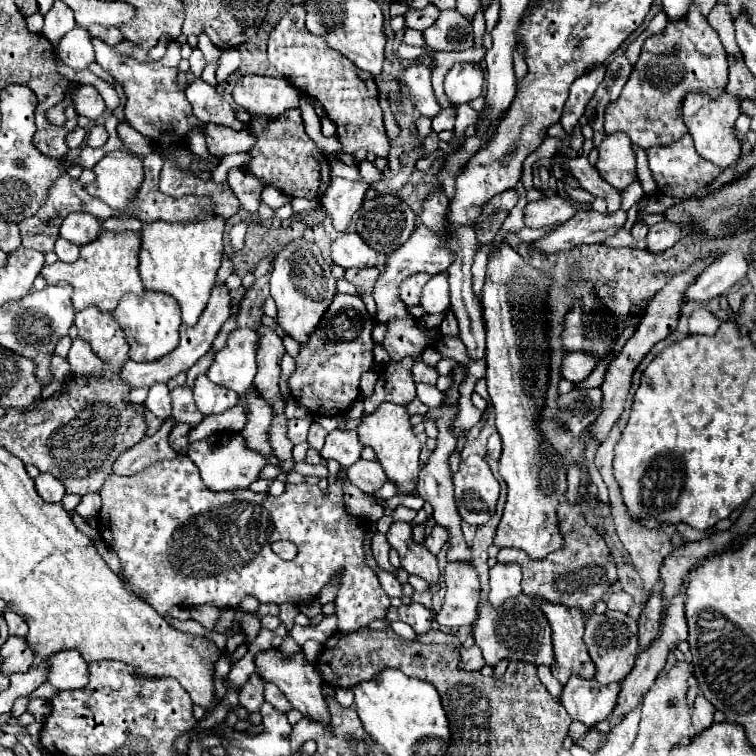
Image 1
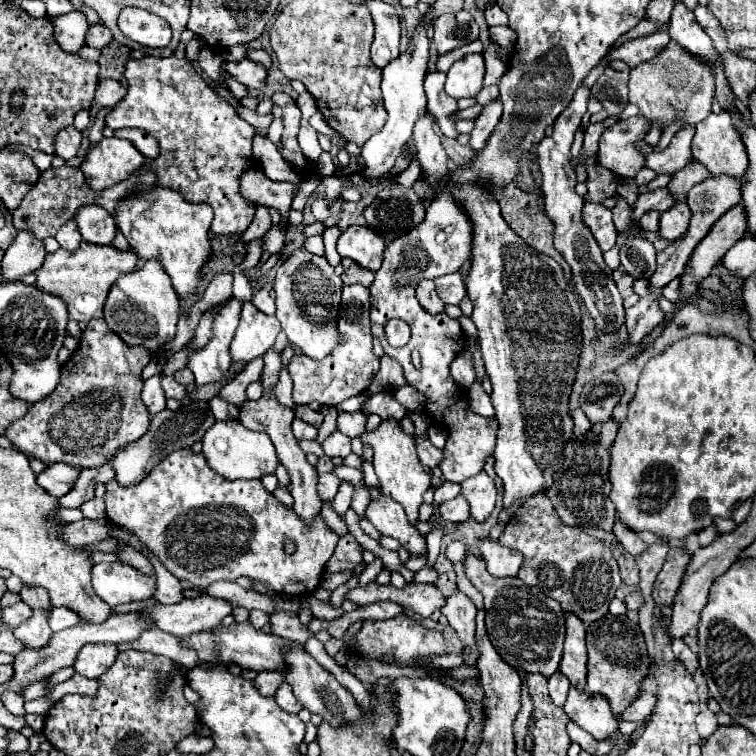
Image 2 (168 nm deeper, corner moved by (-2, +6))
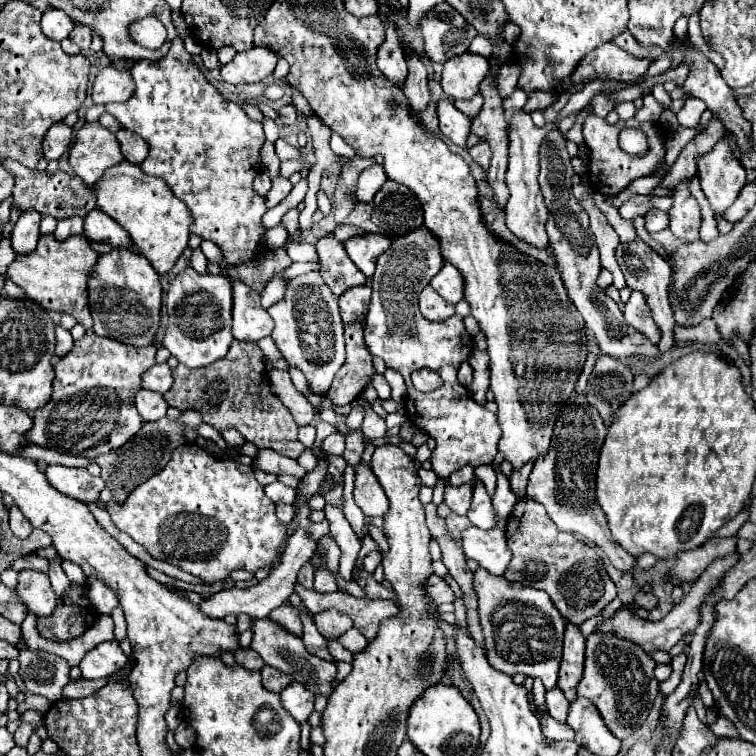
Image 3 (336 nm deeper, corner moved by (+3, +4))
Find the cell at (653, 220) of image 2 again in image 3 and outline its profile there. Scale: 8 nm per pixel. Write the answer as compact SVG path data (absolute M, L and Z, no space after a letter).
M652 208L652 210L644 216L644 220L646 220L646 230L648 230L648 232L660 232L660 230L668 228L668 226L666 226L666 212L660 212L660 210L656 210L656 208Z

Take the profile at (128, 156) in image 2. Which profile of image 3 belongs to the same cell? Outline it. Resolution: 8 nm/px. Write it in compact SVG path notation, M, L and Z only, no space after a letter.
M94 122L84 124L84 128L76 132L76 142L70 150L68 162L76 176L94 186L108 168L124 162L124 154L116 136L106 128L100 128L98 122Z

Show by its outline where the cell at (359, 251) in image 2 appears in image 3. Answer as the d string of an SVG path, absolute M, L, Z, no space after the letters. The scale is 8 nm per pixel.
M358 234L344 242L344 248L346 248L350 260L368 278L374 274L378 256L382 252L386 252L388 246L390 246L390 238L384 234Z

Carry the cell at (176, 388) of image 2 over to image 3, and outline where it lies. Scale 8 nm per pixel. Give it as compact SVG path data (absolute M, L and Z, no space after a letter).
M154 364L146 374L142 374L142 388L166 394L172 386L172 370L168 364Z

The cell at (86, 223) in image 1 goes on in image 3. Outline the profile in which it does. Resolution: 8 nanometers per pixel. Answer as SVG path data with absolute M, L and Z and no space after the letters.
M94 208L84 218L84 236L92 242L106 242L112 246L130 246L130 238L118 222L114 222L108 214Z

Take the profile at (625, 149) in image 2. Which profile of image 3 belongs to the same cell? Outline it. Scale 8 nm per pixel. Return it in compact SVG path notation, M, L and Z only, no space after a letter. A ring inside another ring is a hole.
M586 118L584 122L584 142L590 150L590 186L596 190L596 192L602 192L606 196L616 196L620 194L628 184L634 180L648 176L656 162L664 158L664 142L658 134L658 128L652 124L652 122L616 122L616 124L608 124L608 122L602 122L600 118ZM626 126L634 126L639 128L646 134L646 138L649 143L649 151L644 156L630 155L628 152L624 152L620 146L618 146L618 134L622 128Z

